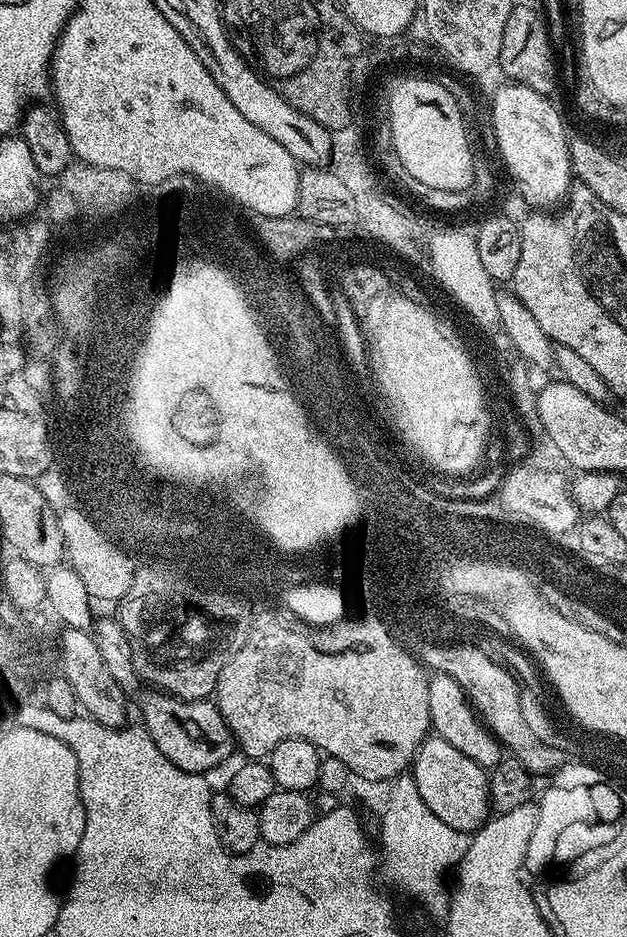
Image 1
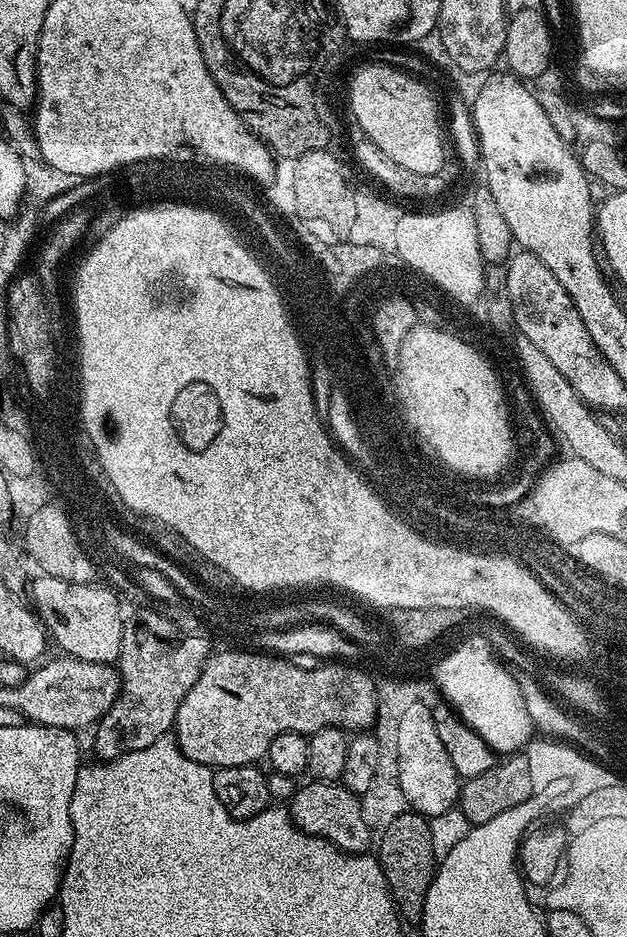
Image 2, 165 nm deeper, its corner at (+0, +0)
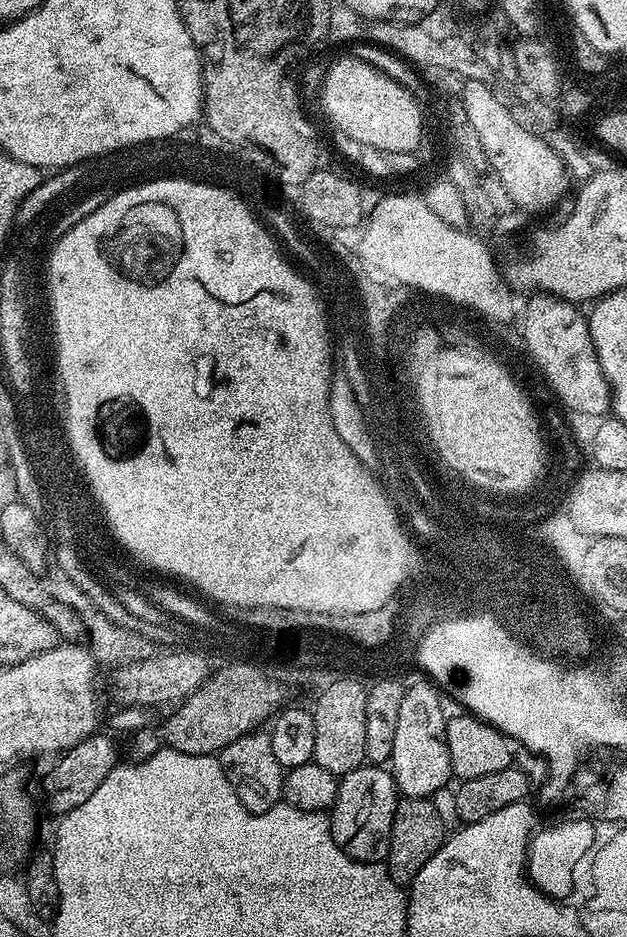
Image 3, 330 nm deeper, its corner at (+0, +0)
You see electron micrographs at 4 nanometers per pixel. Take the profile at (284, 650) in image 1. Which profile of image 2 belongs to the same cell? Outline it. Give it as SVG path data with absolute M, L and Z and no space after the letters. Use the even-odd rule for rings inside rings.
M233 650L212 655L204 663L198 682L190 686L190 694L182 698L174 725L176 744L190 758L209 768L242 766L263 761L270 750L270 742L278 734L303 732L311 734L323 728L343 728L349 733L368 730L376 723L376 687L373 677L363 667L349 666L344 662L320 662L317 668L303 668L291 664L291 659L273 663L273 660L248 656Z

